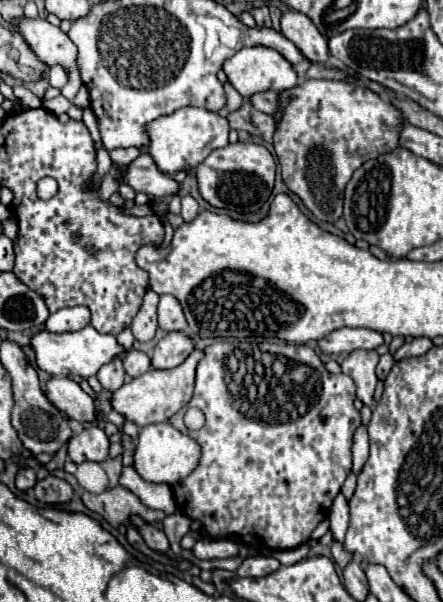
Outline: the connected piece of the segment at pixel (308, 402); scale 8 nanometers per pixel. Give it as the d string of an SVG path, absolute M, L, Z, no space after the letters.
M225 341L207 347L203 361L197 365L195 395L187 403L187 407L199 407L205 413L205 425L199 431L189 431L183 423L187 407L169 421L201 445L199 465L191 475L171 485L177 509L189 519L201 521L203 533L213 539L231 539L271 551L295 549L307 543L313 529L329 517L331 505L351 473L353 437L361 425L353 401L355 385L351 377L329 373L319 355L307 345Z

